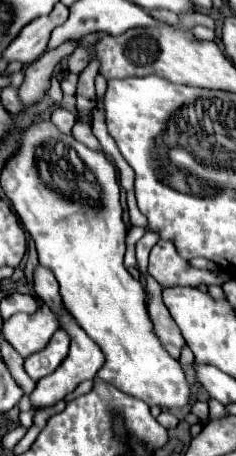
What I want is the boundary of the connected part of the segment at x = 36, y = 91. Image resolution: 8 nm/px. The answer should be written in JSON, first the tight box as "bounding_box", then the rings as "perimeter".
{"bounding_box":[19,39,79,105],"perimeter":[[[69,39],[63,45],[59,45],[57,49],[47,51],[45,55],[41,55],[35,63],[31,63],[25,69],[25,81],[19,87],[19,97],[25,105],[33,105],[33,101],[37,103],[39,99],[43,99],[47,95],[49,79],[51,79],[51,73],[53,73],[55,65],[61,59],[69,57],[75,51],[77,43],[79,43],[79,39]]]}

